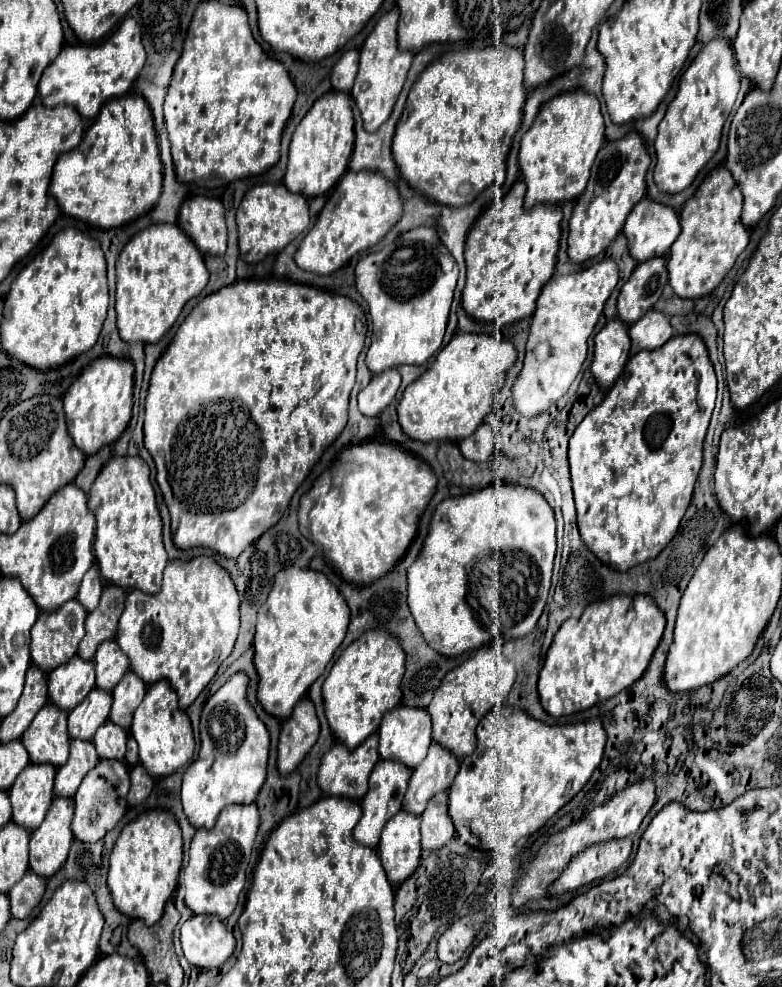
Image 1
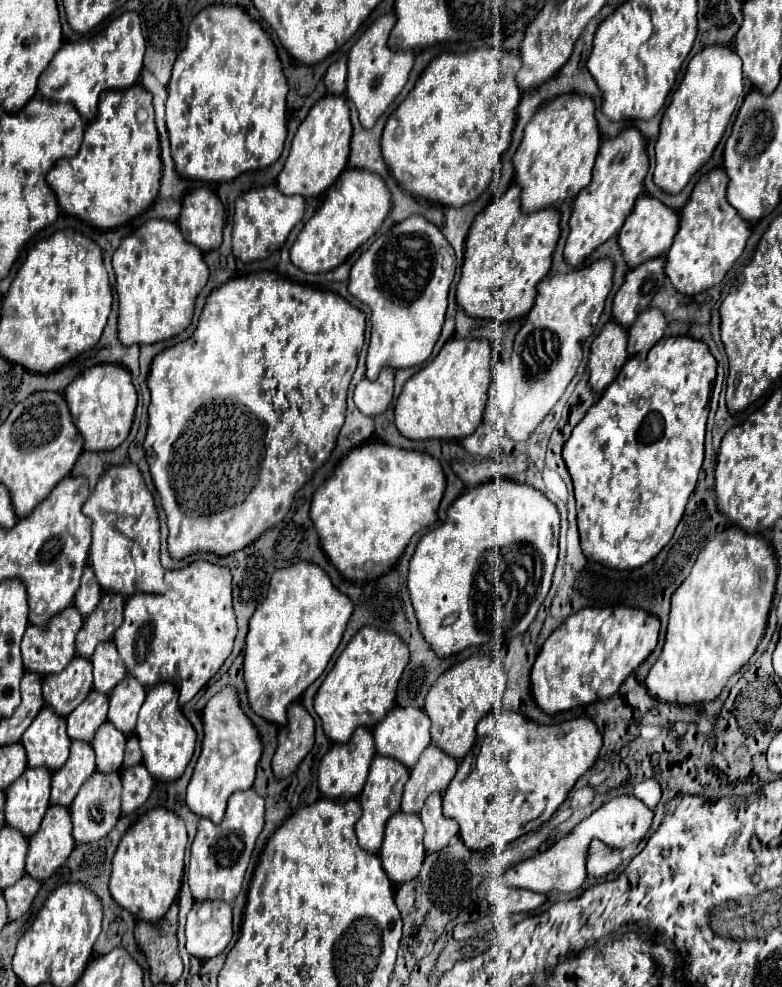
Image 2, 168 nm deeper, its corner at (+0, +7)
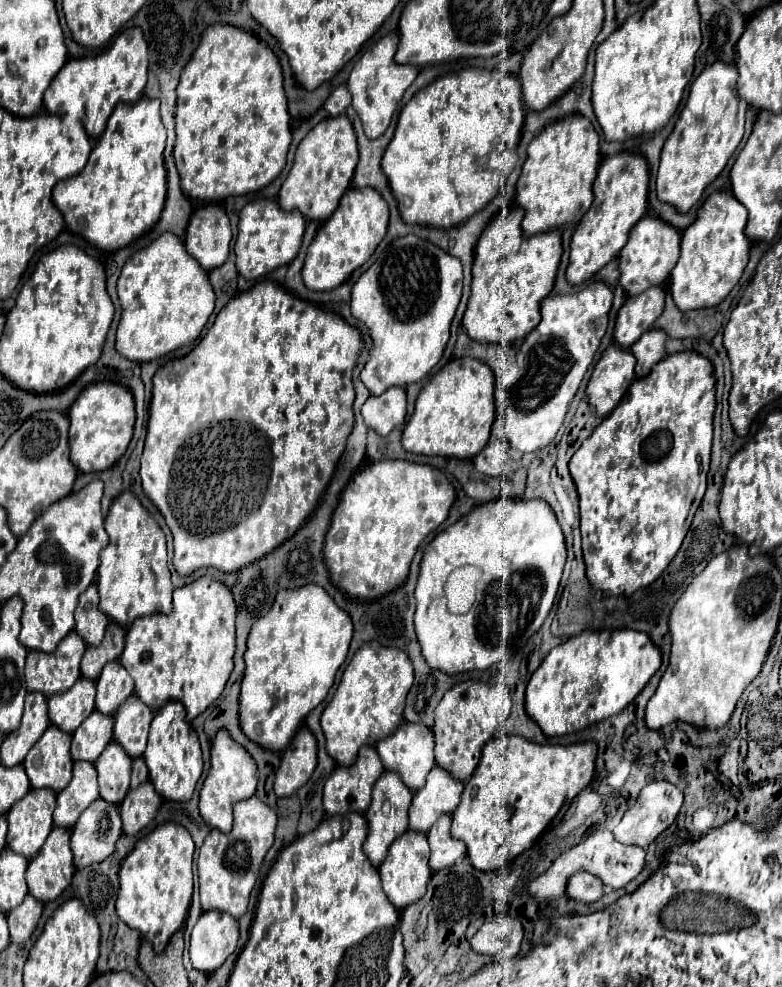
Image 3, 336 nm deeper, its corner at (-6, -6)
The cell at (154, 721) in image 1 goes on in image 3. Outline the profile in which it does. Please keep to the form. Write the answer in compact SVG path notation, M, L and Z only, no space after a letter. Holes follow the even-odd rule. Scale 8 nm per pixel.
M168 701L154 715L148 735L148 747L144 751L144 761L150 769L150 781L162 797L178 803L192 799L196 783L202 775L202 751L196 731L188 723L184 705L180 701Z

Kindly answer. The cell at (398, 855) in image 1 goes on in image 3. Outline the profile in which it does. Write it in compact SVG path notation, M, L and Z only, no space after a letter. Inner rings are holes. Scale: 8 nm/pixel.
M406 831L404 835L400 835L390 851L388 857L384 859L384 863L380 865L380 879L382 879L382 891L386 895L386 899L398 909L402 911L404 907L408 907L408 903L416 903L416 899L424 897L424 891L430 883L432 871L428 867L428 839L424 833L416 833L416 831Z

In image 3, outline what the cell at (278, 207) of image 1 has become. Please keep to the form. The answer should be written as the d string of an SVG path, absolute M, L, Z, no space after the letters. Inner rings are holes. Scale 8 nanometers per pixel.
M256 199L246 203L240 211L238 237L234 245L236 271L244 279L256 279L268 271L288 265L298 255L304 229L306 229L304 217L298 211L284 213L274 199Z

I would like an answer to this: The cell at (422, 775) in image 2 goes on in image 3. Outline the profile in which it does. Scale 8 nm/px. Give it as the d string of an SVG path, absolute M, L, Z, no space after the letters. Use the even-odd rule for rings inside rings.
M434 767L428 773L426 785L414 793L410 805L410 831L428 833L440 815L452 815L460 803L464 783L450 777L444 769Z

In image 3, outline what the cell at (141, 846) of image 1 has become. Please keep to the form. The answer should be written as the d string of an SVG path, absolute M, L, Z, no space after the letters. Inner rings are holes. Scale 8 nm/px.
M164 823L150 831L146 837L142 837L134 851L122 861L120 867L120 891L116 899L116 911L118 917L130 927L136 929L146 941L152 943L154 951L164 951L168 939L184 925L190 899L192 899L192 853L194 853L194 841L190 833L178 825L178 823Z

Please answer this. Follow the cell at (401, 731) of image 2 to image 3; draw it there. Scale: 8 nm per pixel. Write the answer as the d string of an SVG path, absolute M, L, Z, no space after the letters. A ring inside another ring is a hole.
M408 721L402 723L392 735L378 741L376 749L378 749L378 755L382 759L384 769L398 773L402 777L402 781L412 791L418 791L420 787L424 787L426 775L436 765L434 763L434 733L428 727L420 725L420 723L408 723Z

